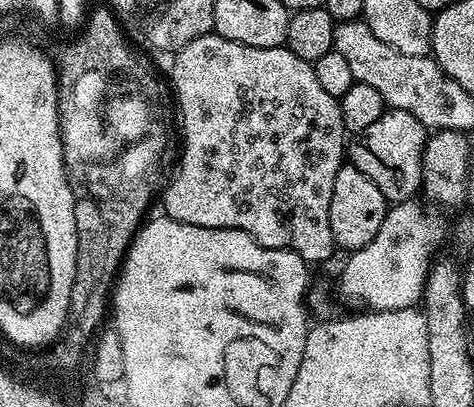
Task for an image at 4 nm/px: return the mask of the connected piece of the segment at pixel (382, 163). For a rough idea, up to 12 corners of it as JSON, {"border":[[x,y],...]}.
{"border":[[388,108],[350,138],[350,164],[387,202],[423,183],[429,130]]}

